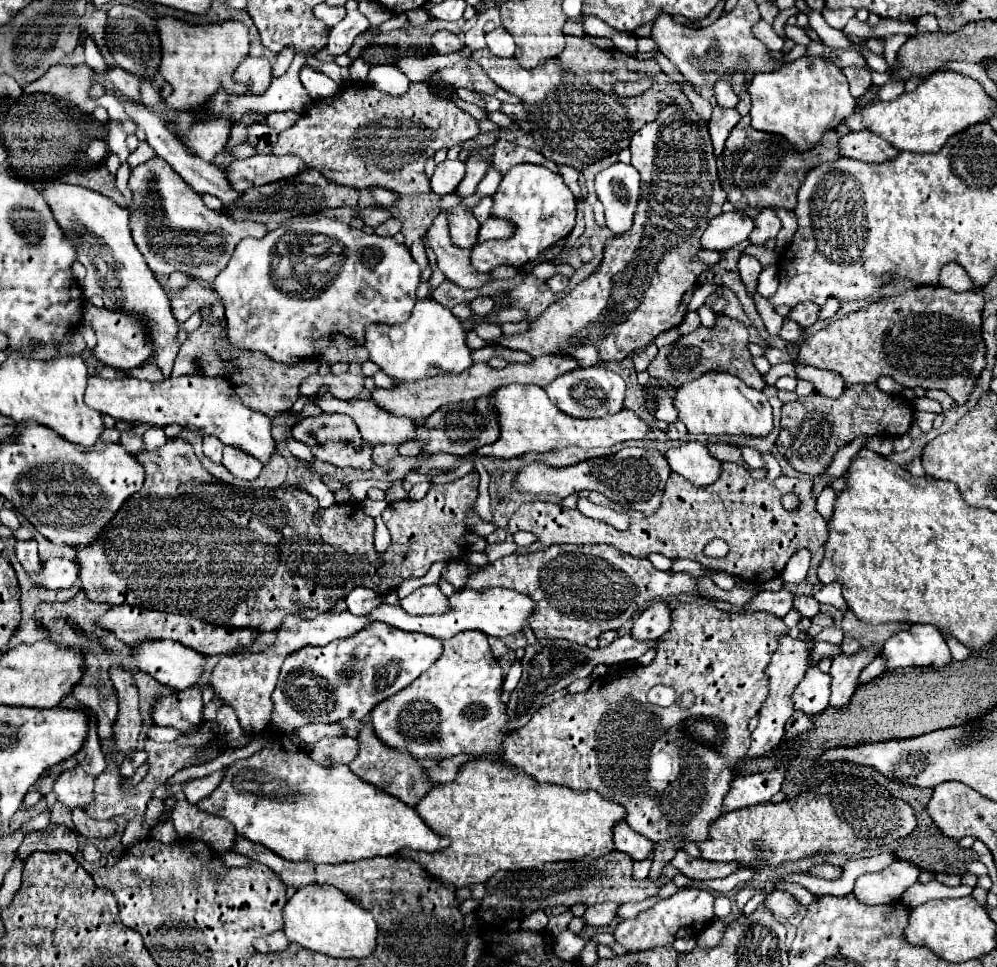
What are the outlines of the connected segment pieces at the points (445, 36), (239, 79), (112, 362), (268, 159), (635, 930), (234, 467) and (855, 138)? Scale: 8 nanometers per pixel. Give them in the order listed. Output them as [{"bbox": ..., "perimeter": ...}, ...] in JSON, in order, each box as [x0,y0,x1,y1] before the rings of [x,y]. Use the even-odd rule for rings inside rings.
[{"bbox":[430,31,464,55],"perimeter":[[[436,31],[432,37],[430,37],[430,45],[436,53],[440,55],[446,55],[446,53],[454,53],[458,51],[464,43],[450,31]]]},{"bbox":[236,57,272,95],"perimeter":[[[250,57],[240,63],[236,69],[236,83],[248,83],[248,93],[250,95],[260,95],[268,89],[272,79],[272,67],[268,59],[262,57]]]},{"bbox":[82,301,152,371],"perimeter":[[[90,301],[84,303],[82,311],[84,311],[84,315],[88,315],[90,325],[98,337],[98,345],[94,347],[94,355],[104,365],[126,371],[126,369],[138,367],[152,353],[152,347],[148,347],[148,339],[144,339],[144,327],[140,327],[140,323],[136,323],[136,319],[132,319],[132,315],[124,315],[124,311],[112,313],[106,307],[92,305]]]},{"bbox":[224,155,306,193],"perimeter":[[[254,155],[248,159],[232,161],[232,167],[228,167],[224,175],[228,175],[228,183],[232,183],[232,187],[242,193],[250,187],[288,179],[304,169],[306,165],[292,155]]]},{"bbox":[614,887,714,951],"perimeter":[[[682,887],[672,897],[658,901],[654,907],[638,913],[634,919],[618,923],[614,937],[630,951],[644,951],[656,945],[670,945],[678,937],[696,937],[714,921],[714,897],[704,889]]]},{"bbox":[222,447,262,481],"perimeter":[[[224,447],[224,459],[222,465],[240,479],[252,481],[260,475],[262,471],[262,463],[258,459],[252,459],[252,455],[244,455],[244,451],[240,451],[238,447]]]},{"bbox":[840,131,896,163],"perimeter":[[[850,131],[840,137],[840,155],[854,157],[870,163],[884,163],[896,157],[896,151],[888,141],[870,131]]]}]

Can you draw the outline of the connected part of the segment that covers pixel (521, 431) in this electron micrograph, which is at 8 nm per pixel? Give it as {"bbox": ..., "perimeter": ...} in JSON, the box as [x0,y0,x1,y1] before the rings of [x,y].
{"bbox":[476,385,650,457],"perimeter":[[[508,385],[500,391],[492,391],[490,405],[494,405],[500,423],[500,439],[492,445],[484,445],[476,455],[492,457],[516,457],[524,453],[544,453],[550,449],[562,449],[568,445],[580,447],[612,447],[630,439],[644,439],[650,427],[640,421],[632,411],[618,411],[616,415],[606,415],[604,419],[576,419],[558,411],[548,399],[546,391],[536,385]]]}

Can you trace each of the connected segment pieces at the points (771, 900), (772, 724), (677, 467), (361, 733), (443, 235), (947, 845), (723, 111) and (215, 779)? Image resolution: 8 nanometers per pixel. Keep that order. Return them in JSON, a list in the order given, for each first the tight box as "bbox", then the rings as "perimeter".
[{"bbox":[762,891,798,917],"perimeter":[[[770,891],[766,893],[762,907],[766,911],[772,911],[774,915],[782,915],[782,917],[790,917],[796,913],[798,903],[794,897],[790,897],[786,891]]]},{"bbox":[748,627,844,757],"perimeter":[[[826,627],[822,629],[820,635],[812,637],[812,639],[792,639],[792,637],[782,637],[780,639],[780,647],[776,649],[776,653],[772,655],[772,661],[768,663],[768,667],[764,669],[764,675],[768,679],[768,695],[766,695],[766,701],[762,703],[762,709],[758,713],[760,717],[760,723],[758,727],[752,731],[752,745],[748,749],[748,755],[750,757],[762,757],[762,755],[768,755],[778,743],[780,739],[784,737],[784,727],[786,727],[786,721],[792,717],[794,709],[792,709],[792,703],[790,703],[790,693],[792,689],[800,683],[800,679],[804,677],[806,673],[806,667],[810,665],[812,661],[812,649],[808,649],[808,645],[816,645],[820,641],[828,641],[828,643],[836,643],[840,645],[844,639],[842,635],[842,629],[840,627]]]},{"bbox":[666,441,720,485],"perimeter":[[[698,441],[680,443],[680,447],[668,449],[666,459],[672,471],[680,473],[694,485],[710,485],[720,475],[720,461]]]},{"bbox":[350,721,432,807],"perimeter":[[[368,721],[358,729],[358,745],[360,745],[360,751],[356,759],[350,763],[350,771],[362,781],[374,785],[380,791],[386,791],[388,795],[394,795],[396,799],[400,799],[410,807],[414,807],[432,789],[428,779],[422,775],[422,769],[418,767],[416,759],[412,759],[408,753],[394,751],[384,743],[380,743]]]},{"bbox":[426,213,490,289],"perimeter":[[[440,213],[432,221],[426,235],[430,247],[434,249],[438,267],[446,275],[446,279],[454,281],[462,289],[480,289],[490,279],[488,275],[474,271],[470,263],[470,251],[464,251],[460,247],[456,249],[456,245],[452,245],[452,239],[448,235],[448,213]]]},{"bbox":[892,803,976,875],"perimeter":[[[910,803],[916,815],[916,829],[912,831],[912,835],[904,837],[902,843],[892,851],[896,859],[910,859],[912,863],[916,863],[922,871],[930,871],[930,873],[952,873],[952,875],[964,875],[966,873],[966,865],[970,861],[976,859],[976,853],[972,849],[962,849],[958,847],[956,839],[950,839],[946,835],[942,835],[938,831],[938,827],[932,823],[932,819],[926,813],[926,805],[928,803]]]},{"bbox":[708,107,740,157],"perimeter":[[[712,107],[712,119],[708,123],[710,127],[710,137],[712,137],[712,145],[714,145],[714,153],[716,157],[722,153],[724,149],[724,143],[732,131],[732,127],[740,121],[740,113],[732,107],[732,109],[726,109],[726,107]]]},{"bbox":[182,771,222,803],"perimeter":[[[216,771],[216,773],[208,775],[208,777],[202,777],[202,779],[192,779],[192,781],[184,783],[182,793],[186,795],[186,801],[188,803],[198,803],[212,789],[216,789],[216,785],[220,783],[220,779],[222,779],[222,771]]]}]

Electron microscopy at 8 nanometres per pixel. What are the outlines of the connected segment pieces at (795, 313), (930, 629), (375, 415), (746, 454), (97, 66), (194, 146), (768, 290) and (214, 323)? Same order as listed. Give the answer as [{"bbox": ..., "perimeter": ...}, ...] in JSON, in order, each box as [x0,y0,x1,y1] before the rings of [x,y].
[{"bbox":[790,303,820,327],"perimeter":[[[800,303],[796,307],[792,307],[790,311],[790,319],[798,321],[802,327],[810,327],[818,321],[818,313],[820,313],[820,305],[816,303]]]},{"bbox":[880,625,952,671],"perimeter":[[[914,625],[910,631],[892,635],[880,655],[888,671],[910,665],[942,667],[952,659],[942,633],[934,625]]]},{"bbox":[318,393,416,445],"perimeter":[[[320,393],[318,405],[324,411],[336,411],[336,413],[346,413],[354,419],[358,425],[360,435],[368,439],[368,443],[378,445],[378,443],[392,443],[400,445],[406,439],[414,437],[416,425],[406,419],[406,417],[396,417],[384,409],[378,409],[372,401],[340,401],[334,399],[330,393]]]},{"bbox":[738,445,766,469],"perimeter":[[[740,445],[738,449],[740,449],[740,453],[742,453],[742,457],[744,457],[746,465],[752,465],[754,469],[766,467],[766,465],[764,465],[764,461],[762,461],[762,457],[760,457],[760,453],[758,453],[756,449],[752,449],[752,447],[748,447],[748,445]]]},{"bbox":[84,37,110,75],"perimeter":[[[86,37],[84,49],[86,49],[86,53],[84,53],[86,63],[88,63],[98,75],[104,75],[104,71],[108,71],[110,67],[106,65],[106,61],[104,61],[104,57],[102,57],[102,53],[100,53],[100,49],[98,49],[98,45],[94,43],[92,37]]]},{"bbox":[182,119,232,163],"perimeter":[[[204,119],[198,121],[192,131],[182,137],[182,141],[190,147],[192,153],[212,163],[230,137],[230,125],[232,121],[226,119]]]},{"bbox":[758,265,778,297],"perimeter":[[[770,265],[766,267],[762,273],[760,273],[760,281],[758,281],[758,291],[762,297],[768,297],[776,291],[778,287],[778,277],[776,277],[776,265]]]},{"bbox":[172,307,232,377],"perimeter":[[[200,307],[202,325],[188,333],[188,339],[180,345],[174,361],[172,375],[206,375],[206,377],[228,377],[232,363],[220,355],[214,347],[228,343],[226,319],[212,319],[212,307]]]}]

